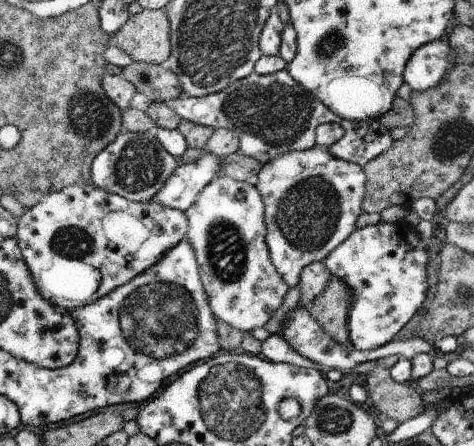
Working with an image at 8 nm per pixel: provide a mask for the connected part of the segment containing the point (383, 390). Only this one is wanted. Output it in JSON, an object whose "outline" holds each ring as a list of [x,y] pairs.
{"outline":[[[381,366],[367,375],[365,389],[378,412],[398,424],[421,415],[426,409],[421,394],[410,383],[397,383],[390,371]]]}

